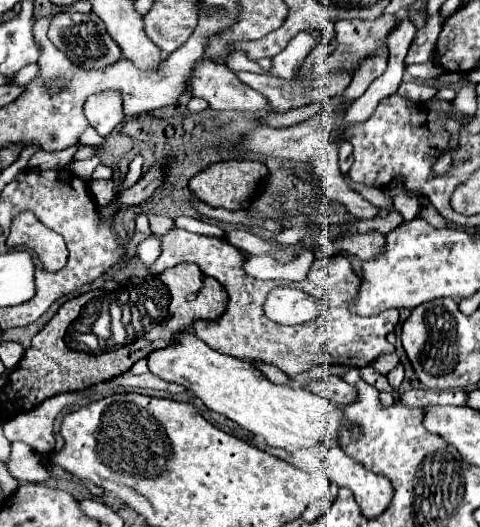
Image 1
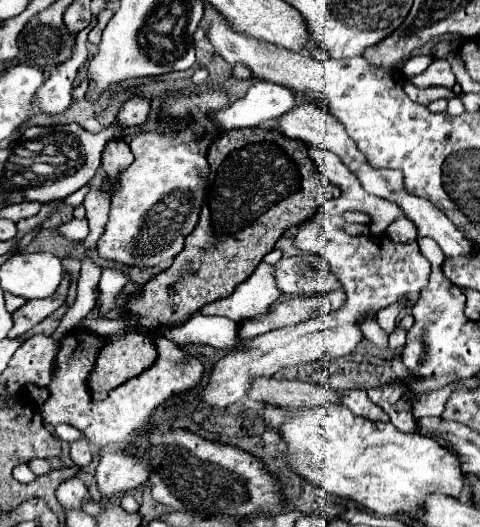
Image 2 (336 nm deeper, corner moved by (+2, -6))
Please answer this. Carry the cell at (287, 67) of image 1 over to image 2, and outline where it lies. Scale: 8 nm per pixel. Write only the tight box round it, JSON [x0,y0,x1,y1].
[210,81,296,131]

